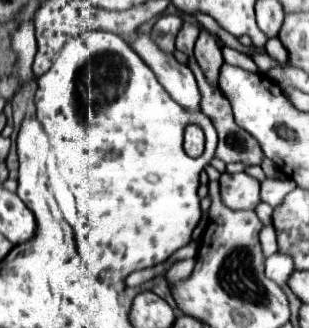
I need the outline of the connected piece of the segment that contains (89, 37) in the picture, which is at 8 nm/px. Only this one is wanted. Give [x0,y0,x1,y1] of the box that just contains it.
[36,31,218,289]

